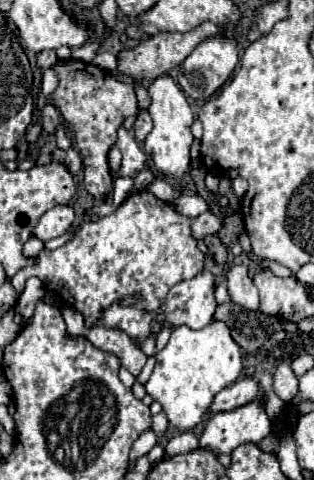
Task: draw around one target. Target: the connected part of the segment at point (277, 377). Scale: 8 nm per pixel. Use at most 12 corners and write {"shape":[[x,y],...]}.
{"shape":[[280,363],[274,373],[274,393],[290,403],[298,393],[298,379],[290,365]]}

